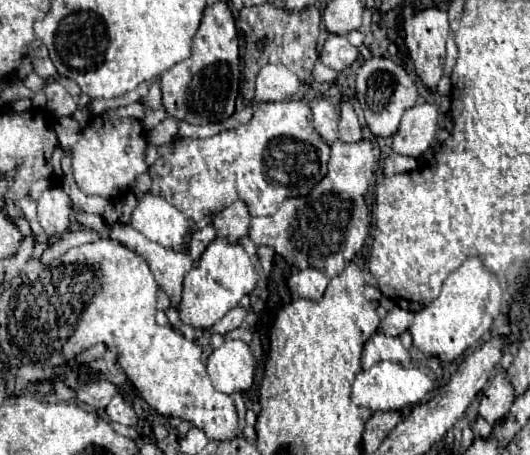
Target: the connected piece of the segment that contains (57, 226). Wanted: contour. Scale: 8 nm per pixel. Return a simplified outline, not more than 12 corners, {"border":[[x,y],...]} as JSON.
{"border":[[47,188],[39,202],[39,224],[53,244],[67,234],[69,196]]}

